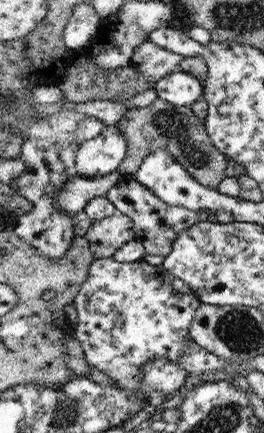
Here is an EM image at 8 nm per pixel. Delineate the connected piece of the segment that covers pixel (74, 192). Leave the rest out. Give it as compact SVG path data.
M119 170L105 176L70 176L55 195L56 207L77 219L83 214L87 203L98 197L107 196L110 188L122 178Z

